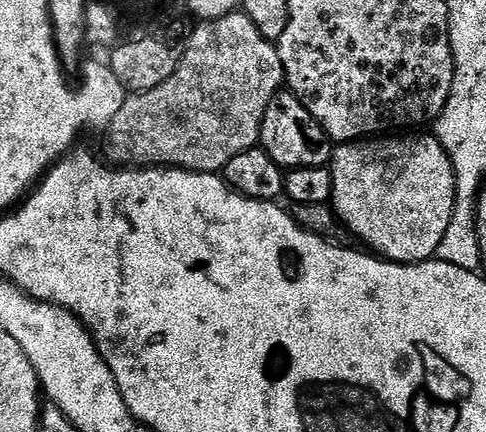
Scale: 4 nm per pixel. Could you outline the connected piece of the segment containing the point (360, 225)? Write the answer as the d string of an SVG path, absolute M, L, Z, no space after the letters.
M403 132L398 136L371 136L334 147L329 163L333 188L330 205L368 251L389 262L426 262L435 258L445 228L453 220L455 173L441 144L427 132Z

